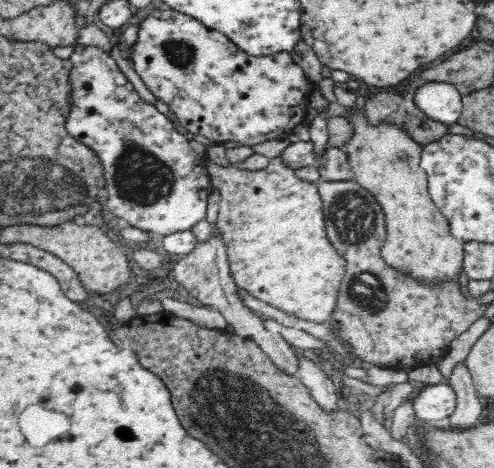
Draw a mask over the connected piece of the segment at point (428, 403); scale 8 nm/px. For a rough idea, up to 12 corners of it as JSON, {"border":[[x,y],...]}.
{"border":[[443,382],[420,390],[413,413],[445,424],[456,405]]}

